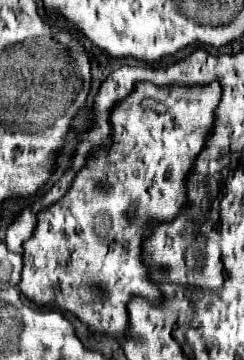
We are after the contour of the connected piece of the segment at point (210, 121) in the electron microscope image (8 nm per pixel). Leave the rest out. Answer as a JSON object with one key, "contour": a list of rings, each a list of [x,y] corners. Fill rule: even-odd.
{"contour":[[[209,81],[209,83],[211,85],[169,85],[169,87],[155,87],[155,85],[149,85],[149,83],[147,85],[137,85],[137,89],[129,97],[125,97],[117,105],[113,105],[113,109],[109,113],[111,143],[93,147],[91,155],[87,157],[83,169],[75,175],[75,179],[73,179],[71,187],[67,189],[67,193],[53,207],[47,207],[47,209],[39,211],[37,227],[35,227],[33,235],[23,243],[23,273],[21,273],[19,289],[21,289],[21,293],[27,299],[43,301],[43,303],[55,303],[55,305],[71,311],[73,315],[77,315],[79,321],[83,321],[89,327],[91,333],[109,335],[109,337],[115,337],[115,339],[125,337],[125,325],[129,325],[129,317],[127,317],[129,299],[141,297],[141,299],[153,301],[155,305],[157,305],[157,301],[163,301],[163,293],[161,293],[159,283],[151,279],[149,265],[143,263],[143,239],[147,239],[151,235],[151,231],[153,231],[153,227],[157,223],[173,221],[189,205],[189,199],[187,199],[187,175],[193,171],[199,153],[203,151],[207,139],[211,137],[211,131],[213,131],[213,125],[215,125],[215,111],[217,111],[217,105],[221,101],[221,85],[219,85],[219,81]]]}

